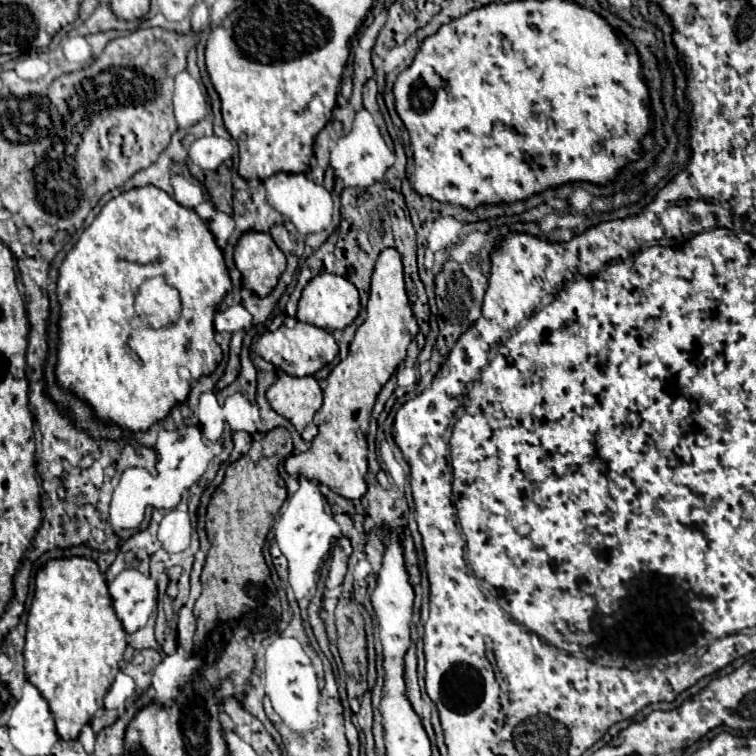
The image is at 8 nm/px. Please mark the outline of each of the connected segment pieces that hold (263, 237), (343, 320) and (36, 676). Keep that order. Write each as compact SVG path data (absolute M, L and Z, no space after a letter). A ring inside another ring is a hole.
M246 232L236 244L234 260L242 272L244 288L266 296L286 268L286 256L268 232Z
M320 272L302 290L296 318L300 322L308 322L318 328L324 328L326 332L334 332L336 328L346 328L348 324L352 324L354 318L358 316L358 312L360 312L360 298L358 298L356 286L342 276Z
M84 556L48 560L36 574L36 594L28 612L26 628L28 628L24 644L26 676L48 700L50 710L54 714L58 736L62 740L72 740L80 734L80 728L86 722L90 722L94 712L102 706L102 698L110 688L110 684L114 682L114 676L120 670L118 662L124 658L124 650L128 646L126 632L112 608L106 578L100 572L98 564Z

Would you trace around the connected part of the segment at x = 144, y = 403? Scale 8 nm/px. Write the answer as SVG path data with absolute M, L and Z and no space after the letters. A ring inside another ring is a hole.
M144 186L144 188L132 188L128 192L122 192L120 196L112 198L102 210L100 214L94 218L94 222L82 232L80 240L76 242L76 246L68 252L68 256L64 258L62 266L60 266L60 278L58 278L58 300L60 300L60 308L62 308L62 314L60 314L60 346L58 346L58 366L56 366L56 378L58 382L64 386L64 388L70 388L74 390L78 396L82 396L96 412L98 418L106 420L106 422L112 422L112 424L118 424L120 428L124 430L130 430L130 432L138 432L138 430L148 430L154 422L162 420L170 408L174 404L180 404L186 400L188 396L188 390L190 390L190 382L188 380L198 380L200 376L208 374L210 370L214 370L222 358L222 350L218 346L218 342L214 340L214 334L212 334L212 318L214 318L214 312L218 308L218 304L222 302L224 294L232 290L232 280L230 274L228 274L228 268L226 268L224 256L222 256L222 250L216 246L214 242L214 236L212 232L208 230L208 224L190 208L184 208L180 206L178 202L174 202L174 198L170 198L164 190L156 188L156 186ZM150 278L164 278L168 280L168 284L172 284L172 288L176 288L178 296L180 296L180 302L182 302L182 312L180 312L180 320L176 324L168 324L168 328L148 328L146 320L142 316L136 316L136 308L134 308L134 302L136 302L136 288L140 288L140 284L144 284L144 280L150 280Z

